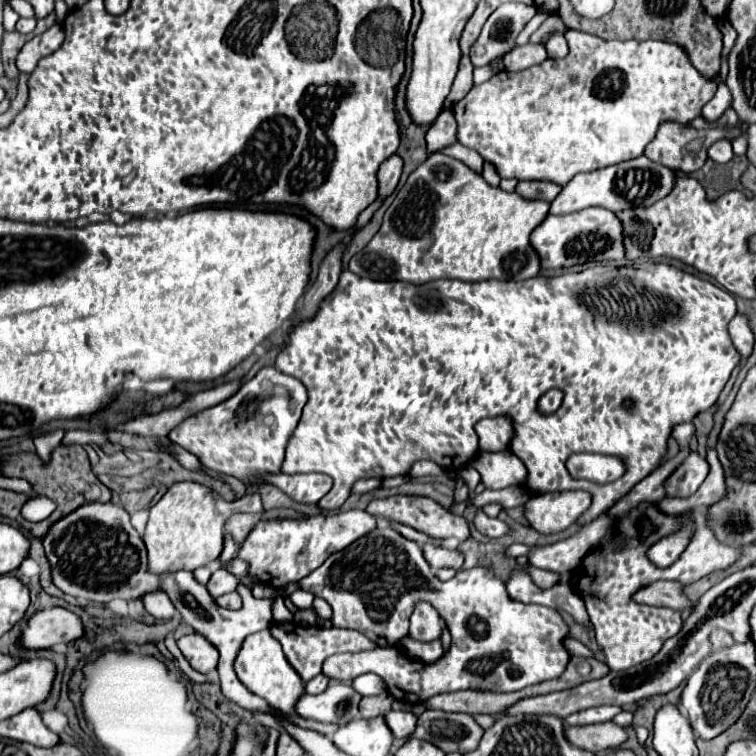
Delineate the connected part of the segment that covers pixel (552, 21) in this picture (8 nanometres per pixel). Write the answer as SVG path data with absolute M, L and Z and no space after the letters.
M553 14L553 16L549 16L543 24L541 24L541 28L531 36L531 42L541 42L545 36L549 36L549 34L555 34L555 32L565 32L567 28L565 28L565 24L563 24L563 20L557 16L557 14Z

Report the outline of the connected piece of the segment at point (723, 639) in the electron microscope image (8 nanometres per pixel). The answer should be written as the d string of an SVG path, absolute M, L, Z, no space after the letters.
M717 630L717 632L711 632L709 640L711 640L713 648L725 648L725 646L731 646L731 644L733 644L731 636L729 636L725 630Z

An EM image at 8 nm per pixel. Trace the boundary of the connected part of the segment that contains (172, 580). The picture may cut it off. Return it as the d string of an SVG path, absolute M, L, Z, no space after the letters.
M169 572L167 576L161 576L161 584L159 584L159 590L165 592L169 596L169 600L175 604L177 612L181 614L183 622L189 624L197 634L205 636L217 650L219 650L219 664L217 664L217 672L219 672L219 680L221 680L221 692L237 702L239 706L247 708L247 710L263 710L263 712L271 712L271 706L251 694L243 684L239 684L239 678L235 676L235 670L233 670L233 662L235 662L235 656L243 644L243 640L253 634L253 632L259 632L259 630L265 630L267 626L271 626L271 604L273 600L257 600L253 598L251 590L247 590L243 584L239 584L237 592L241 594L243 598L243 608L241 610L225 610L221 606L217 606L217 602L211 598L211 594L207 592L207 588L203 584L199 584L191 572Z

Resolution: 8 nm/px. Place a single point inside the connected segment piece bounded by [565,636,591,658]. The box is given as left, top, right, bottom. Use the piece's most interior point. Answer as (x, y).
(573, 645)

